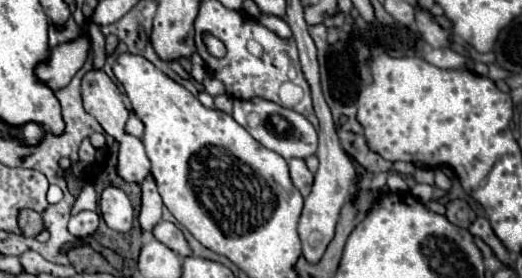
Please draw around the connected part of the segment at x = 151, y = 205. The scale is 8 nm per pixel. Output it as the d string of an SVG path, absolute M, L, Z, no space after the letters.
M147 175L141 183L143 189L143 205L141 205L141 213L139 213L139 223L143 231L151 231L153 225L157 225L157 221L161 219L161 195L157 193L157 185L155 179L151 175Z

